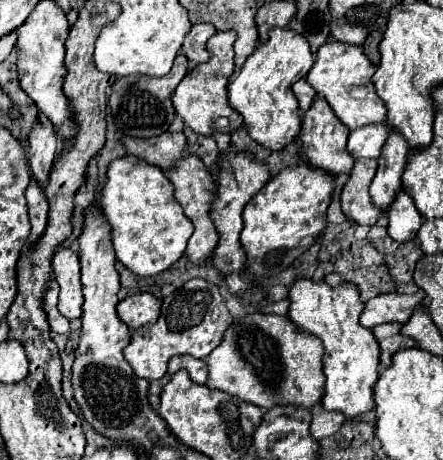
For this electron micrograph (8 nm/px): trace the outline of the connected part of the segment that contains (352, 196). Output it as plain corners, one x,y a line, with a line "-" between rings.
356,161
342,189
342,211
360,225
374,225
382,215
382,209
378,209
368,195
368,187
376,175
376,167
378,161

